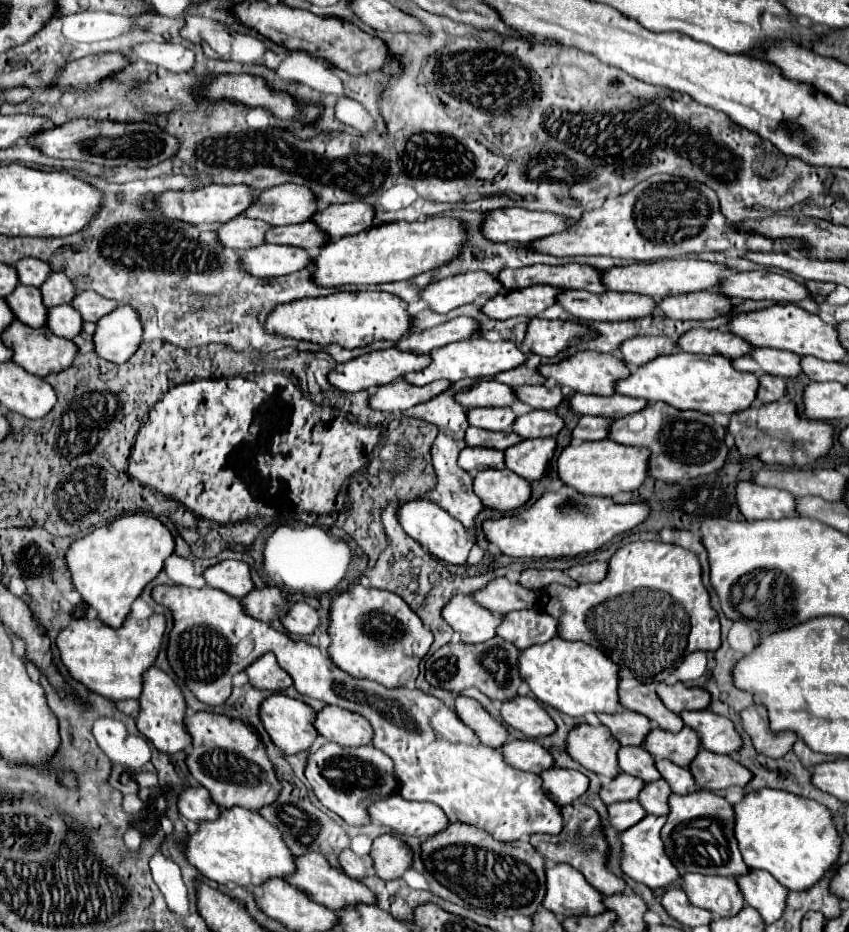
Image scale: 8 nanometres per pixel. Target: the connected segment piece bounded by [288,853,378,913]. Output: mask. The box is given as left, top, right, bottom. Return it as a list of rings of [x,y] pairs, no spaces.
[[[308,853],[302,857],[296,857],[296,873],[288,877],[288,881],[298,887],[302,893],[306,893],[312,901],[330,907],[332,911],[342,911],[344,907],[356,907],[356,905],[376,905],[376,895],[358,879],[348,877],[342,869],[332,867],[322,853]]]

